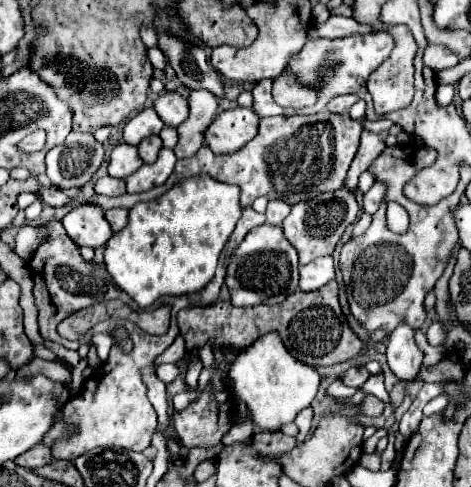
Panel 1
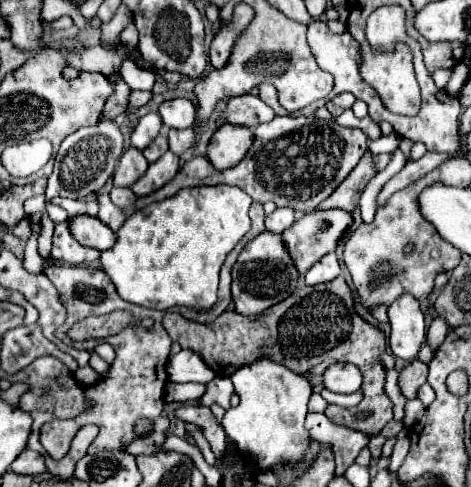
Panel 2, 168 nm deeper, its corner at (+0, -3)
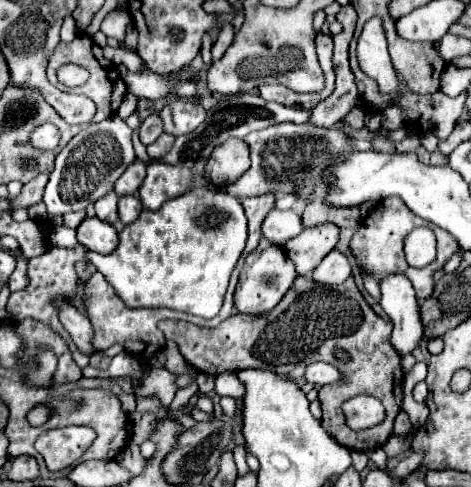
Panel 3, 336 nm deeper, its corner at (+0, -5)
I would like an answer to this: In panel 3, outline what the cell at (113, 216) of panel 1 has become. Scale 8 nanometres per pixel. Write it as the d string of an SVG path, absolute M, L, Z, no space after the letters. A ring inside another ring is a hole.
M109 192L107 196L103 196L101 200L95 202L95 212L97 212L97 218L117 226L119 224L119 216L117 216L117 200L119 196L115 192Z

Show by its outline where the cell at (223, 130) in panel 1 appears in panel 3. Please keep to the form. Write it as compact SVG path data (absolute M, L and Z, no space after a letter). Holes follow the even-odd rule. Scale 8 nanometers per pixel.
M227 140L211 152L205 164L205 178L215 186L235 182L249 168L249 148L245 140Z

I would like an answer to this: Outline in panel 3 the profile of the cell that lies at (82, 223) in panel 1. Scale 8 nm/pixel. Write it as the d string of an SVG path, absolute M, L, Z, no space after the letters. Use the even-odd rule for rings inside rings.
M85 218L79 226L77 226L77 240L79 244L87 246L91 252L99 252L99 254L111 254L111 250L117 248L117 230L95 218Z

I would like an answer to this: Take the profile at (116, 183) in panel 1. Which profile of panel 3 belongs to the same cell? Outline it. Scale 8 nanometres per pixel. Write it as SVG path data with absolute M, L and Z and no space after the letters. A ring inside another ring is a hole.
M121 196L119 198L119 220L123 224L133 222L141 212L141 200L137 196Z

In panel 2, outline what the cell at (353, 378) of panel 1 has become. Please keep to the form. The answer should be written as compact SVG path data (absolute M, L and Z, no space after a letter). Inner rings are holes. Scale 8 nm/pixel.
M337 362L323 372L323 384L331 392L351 394L361 388L361 372L355 364Z

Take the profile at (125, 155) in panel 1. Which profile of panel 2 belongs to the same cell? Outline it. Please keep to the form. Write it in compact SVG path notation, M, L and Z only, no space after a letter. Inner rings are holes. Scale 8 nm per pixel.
M137 148L125 150L119 160L119 166L113 174L113 186L123 186L123 188L133 186L147 172L147 166L149 166L149 162L145 160L141 150L137 150Z

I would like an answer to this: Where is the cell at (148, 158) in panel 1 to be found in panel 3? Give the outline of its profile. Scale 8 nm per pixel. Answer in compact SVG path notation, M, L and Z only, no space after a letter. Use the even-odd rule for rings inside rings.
M163 132L153 144L147 146L147 154L149 154L149 158L151 158L151 160L161 160L161 158L171 150L173 142L175 142L175 138L173 138L171 134L165 134L165 132Z

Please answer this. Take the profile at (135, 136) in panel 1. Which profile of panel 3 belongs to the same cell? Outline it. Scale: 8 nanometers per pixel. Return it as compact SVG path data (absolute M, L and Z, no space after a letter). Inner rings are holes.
M157 114L147 116L147 118L143 120L141 128L139 128L139 140L141 140L145 146L149 146L149 144L153 144L153 142L159 138L159 134L163 134L163 122L161 122L161 118L159 118Z

